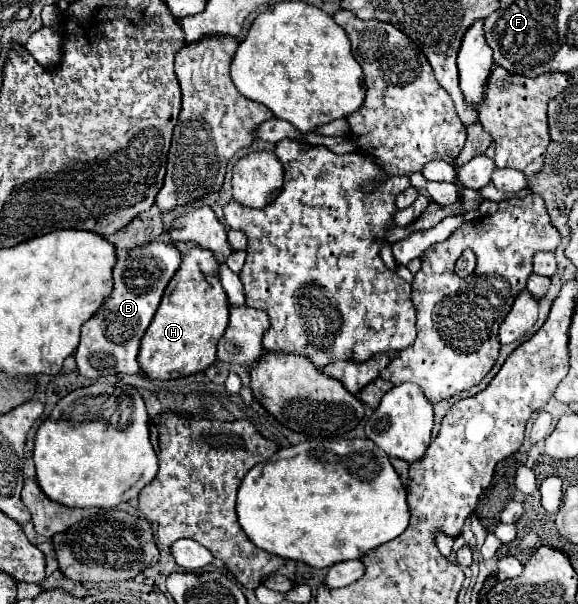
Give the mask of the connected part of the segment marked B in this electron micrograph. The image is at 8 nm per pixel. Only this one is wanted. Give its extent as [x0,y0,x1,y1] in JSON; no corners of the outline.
[75,243,181,379]

